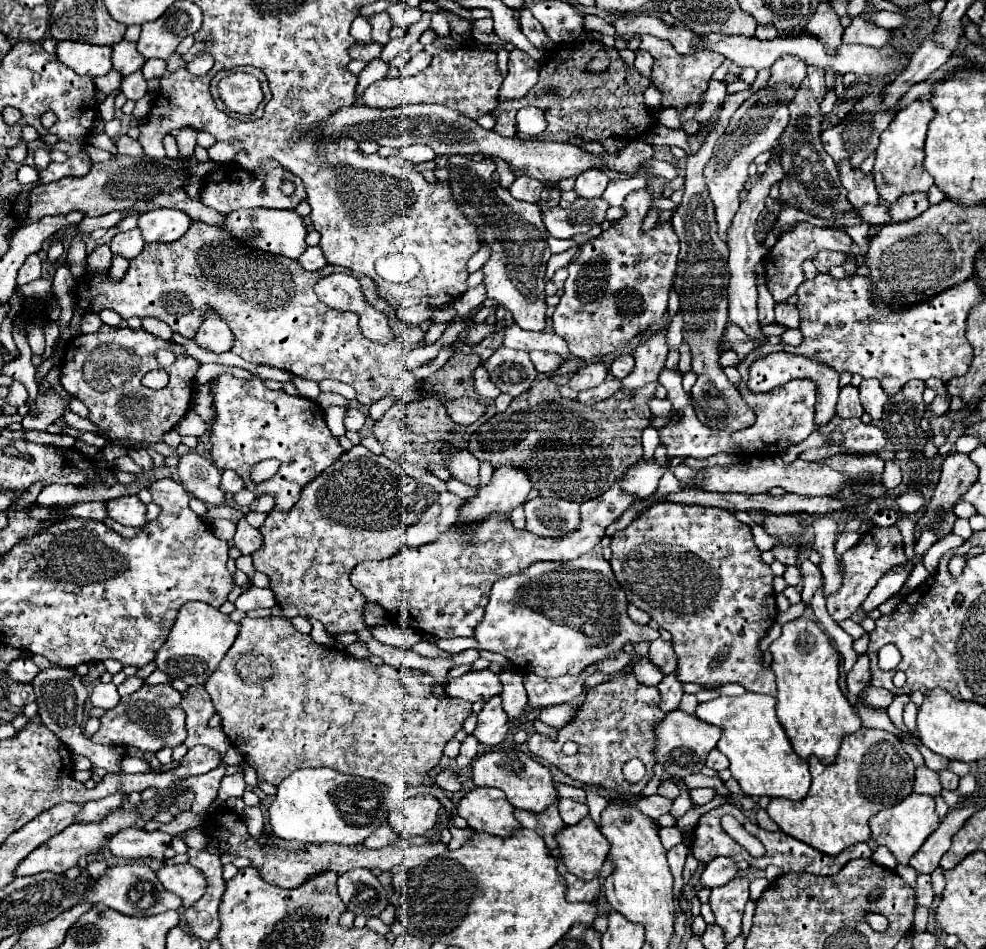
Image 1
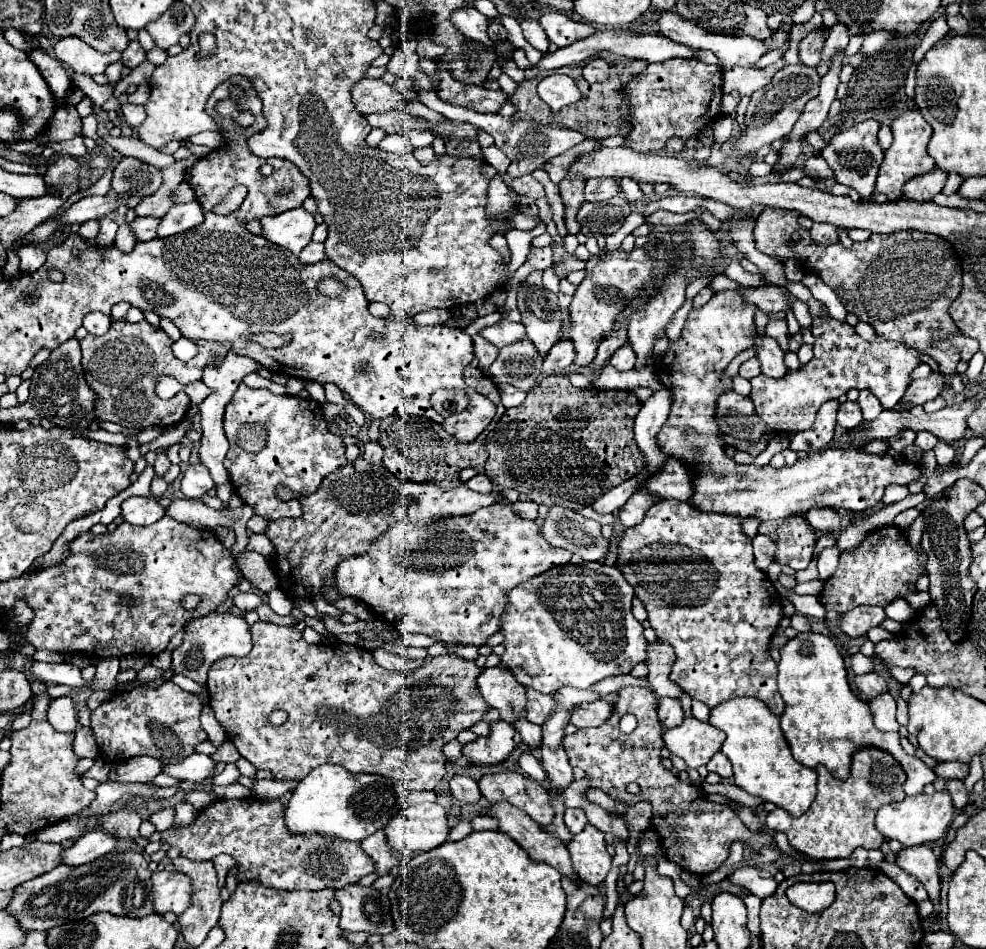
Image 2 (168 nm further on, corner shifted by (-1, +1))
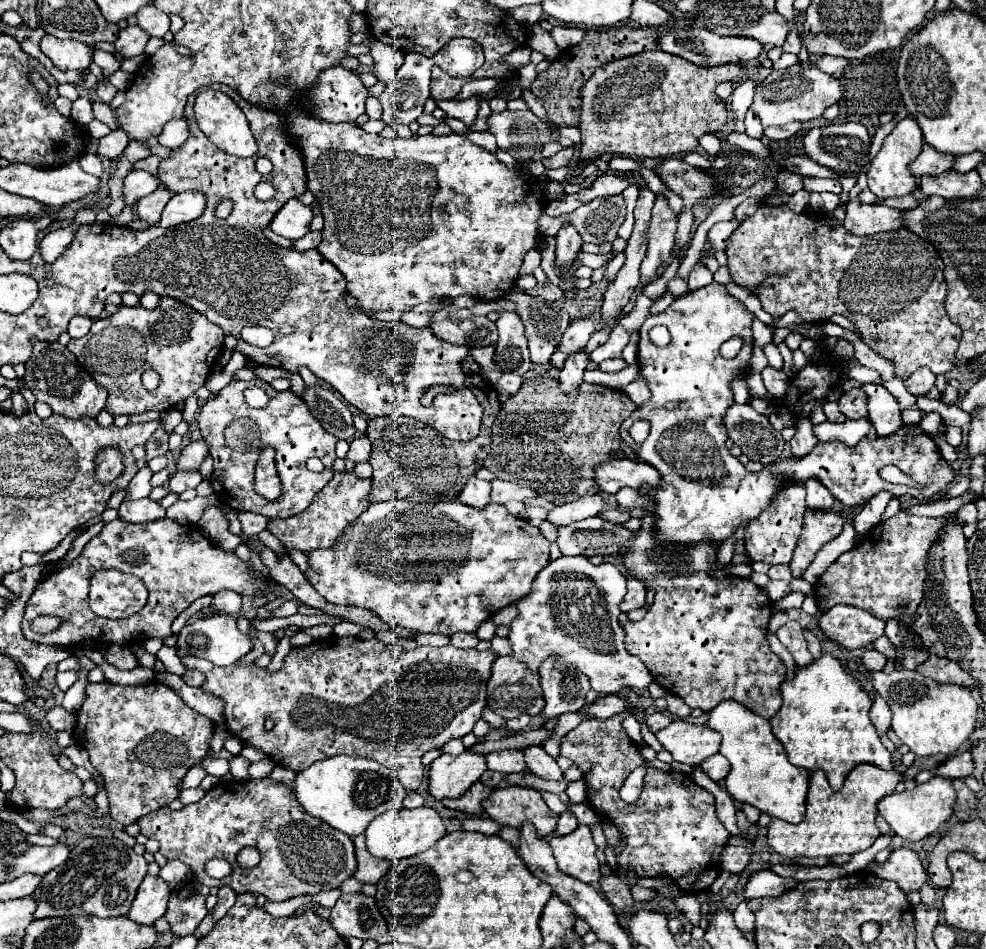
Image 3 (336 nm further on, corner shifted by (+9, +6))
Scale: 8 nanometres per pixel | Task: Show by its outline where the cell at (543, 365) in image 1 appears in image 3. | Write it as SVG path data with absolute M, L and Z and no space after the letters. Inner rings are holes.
M579 320L579 322L573 322L561 336L561 342L557 346L557 352L563 352L563 354L571 354L571 352L577 352L581 350L591 334L597 330L595 322L593 320Z

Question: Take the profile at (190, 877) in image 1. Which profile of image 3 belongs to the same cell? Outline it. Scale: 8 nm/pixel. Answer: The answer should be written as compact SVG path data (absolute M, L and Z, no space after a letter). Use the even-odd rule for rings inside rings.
M147 874L137 890L133 906L129 910L129 918L139 924L153 924L167 912L169 894L171 890L163 878Z

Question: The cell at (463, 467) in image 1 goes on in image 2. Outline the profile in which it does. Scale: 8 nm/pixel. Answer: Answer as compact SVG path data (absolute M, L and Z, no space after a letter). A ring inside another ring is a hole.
M475 475L471 479L471 489L477 493L489 493L493 489L493 485L491 485L491 479L487 475Z

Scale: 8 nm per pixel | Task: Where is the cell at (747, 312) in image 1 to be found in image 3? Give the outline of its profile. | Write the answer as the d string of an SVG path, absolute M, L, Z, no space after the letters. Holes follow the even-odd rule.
M767 366L761 370L761 376L763 376L765 388L771 392L771 396L783 396L783 392L787 392L789 378L785 376L785 372L781 372L773 366Z

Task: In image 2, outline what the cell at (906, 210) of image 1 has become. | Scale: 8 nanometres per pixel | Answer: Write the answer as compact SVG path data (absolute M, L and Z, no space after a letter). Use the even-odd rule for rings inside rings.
M935 167L933 173L923 173L909 179L903 187L903 195L905 199L911 201L931 201L937 193L941 193L945 181L947 181L947 173Z

